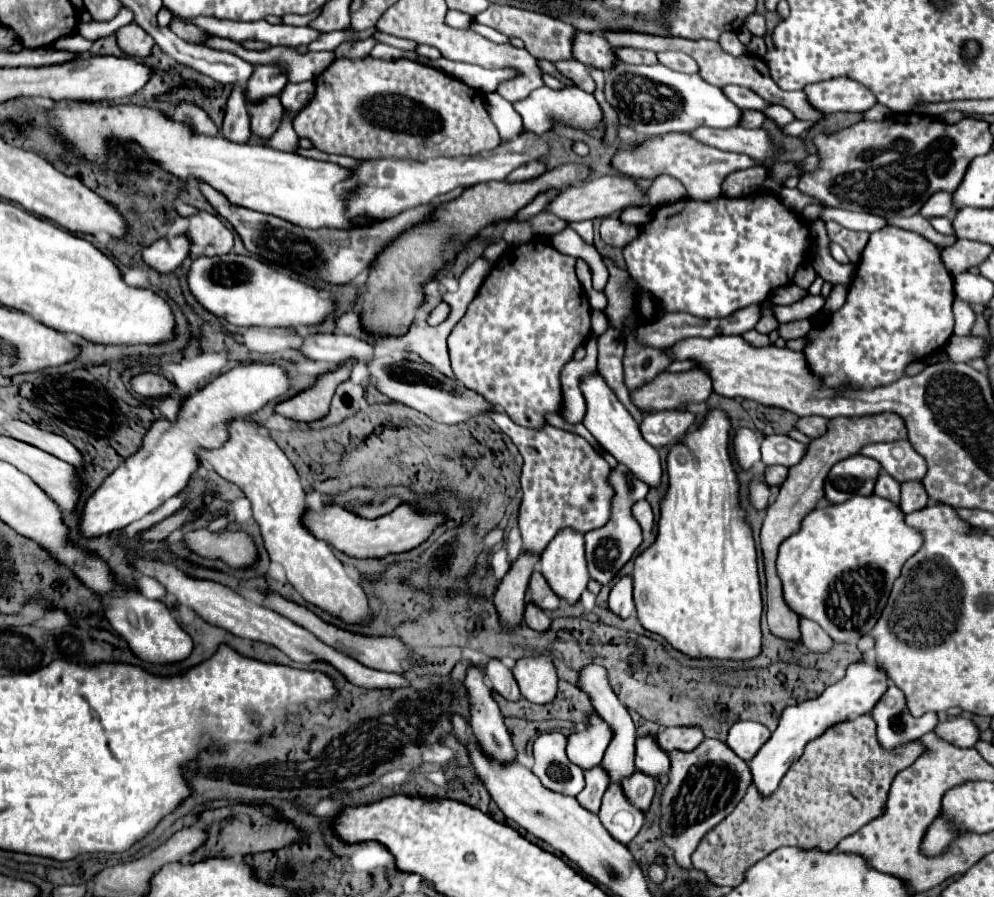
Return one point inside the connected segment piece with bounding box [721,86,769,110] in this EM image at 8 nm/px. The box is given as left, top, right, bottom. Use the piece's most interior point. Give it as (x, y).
(740, 96)

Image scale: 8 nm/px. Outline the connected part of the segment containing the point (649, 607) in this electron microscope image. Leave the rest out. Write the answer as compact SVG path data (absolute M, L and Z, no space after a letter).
M713 410L707 414L707 418L703 420L703 424L691 432L679 446L673 446L669 456L667 456L667 474L669 474L669 490L667 496L661 502L661 518L659 518L659 536L653 542L653 546L649 546L643 554L639 554L635 558L635 570L633 570L633 600L635 600L635 608L637 608L637 618L641 622L641 626L647 632L659 634L663 636L671 648L679 650L681 654L689 656L689 658L715 658L715 660L751 660L757 658L761 654L761 628L759 628L759 620L761 620L761 610L763 610L763 602L761 602L761 592L759 592L759 576L757 576L757 554L755 554L755 542L751 538L751 528L745 524L745 512L739 508L739 482L737 482L737 474L729 456L729 442L731 442L731 424L725 412Z

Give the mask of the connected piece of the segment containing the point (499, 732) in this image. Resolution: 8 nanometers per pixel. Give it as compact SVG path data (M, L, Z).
M471 664L467 668L465 688L469 698L469 724L479 744L483 744L483 750L503 762L515 760L515 748L503 724L503 714L493 700L491 688L485 686L479 666Z

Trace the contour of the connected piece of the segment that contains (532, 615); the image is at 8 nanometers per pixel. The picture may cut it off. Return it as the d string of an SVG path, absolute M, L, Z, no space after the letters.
M527 604L527 608L525 608L525 624L535 632L547 632L551 628L551 618L543 610L535 608L533 604Z

